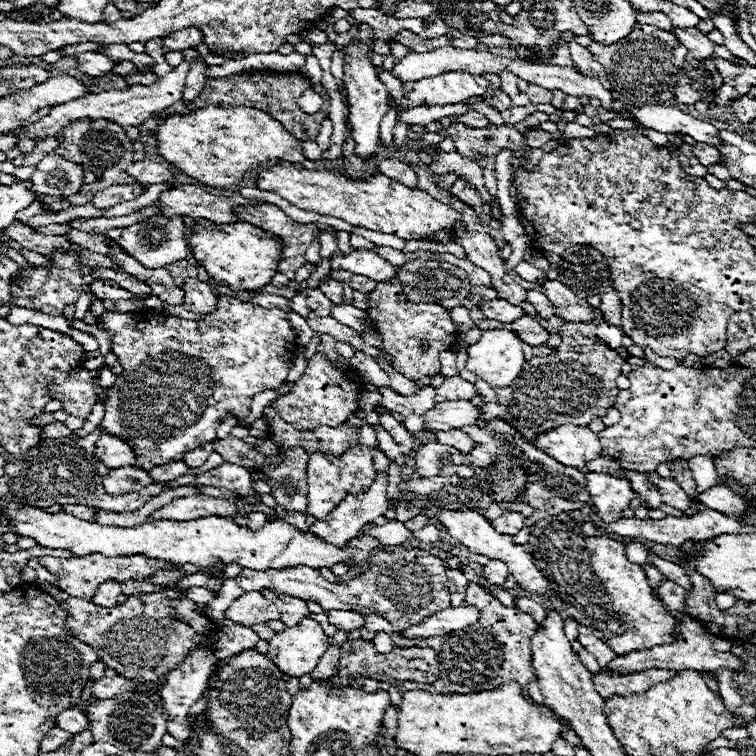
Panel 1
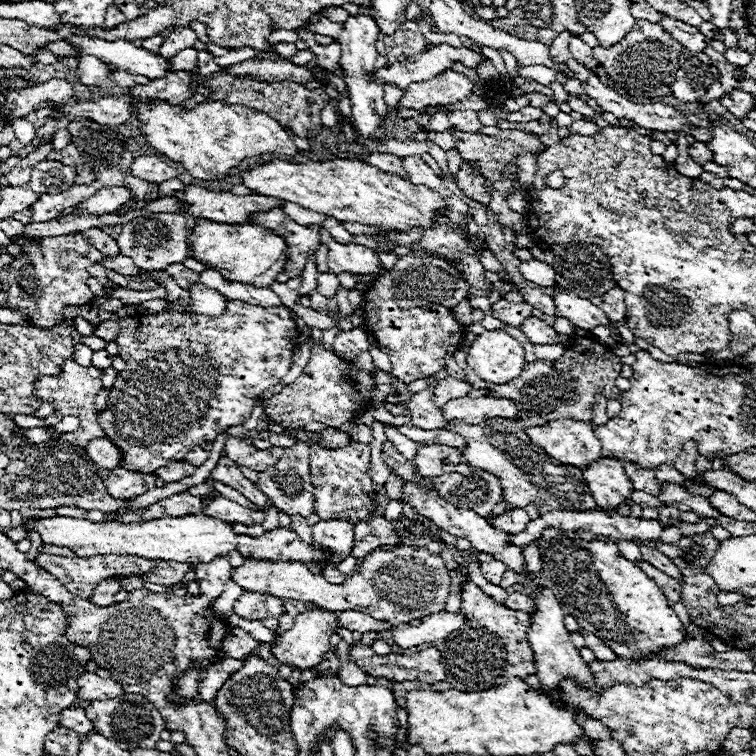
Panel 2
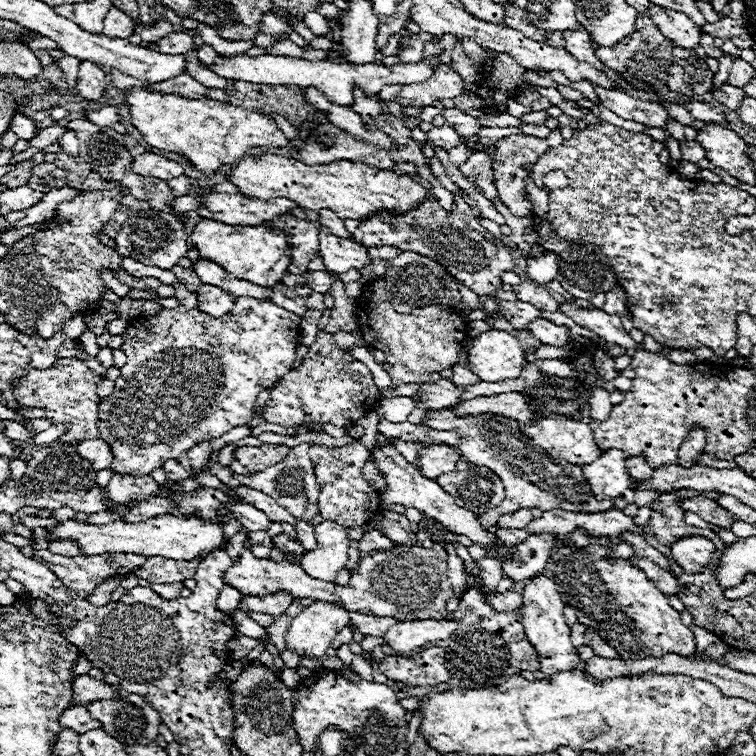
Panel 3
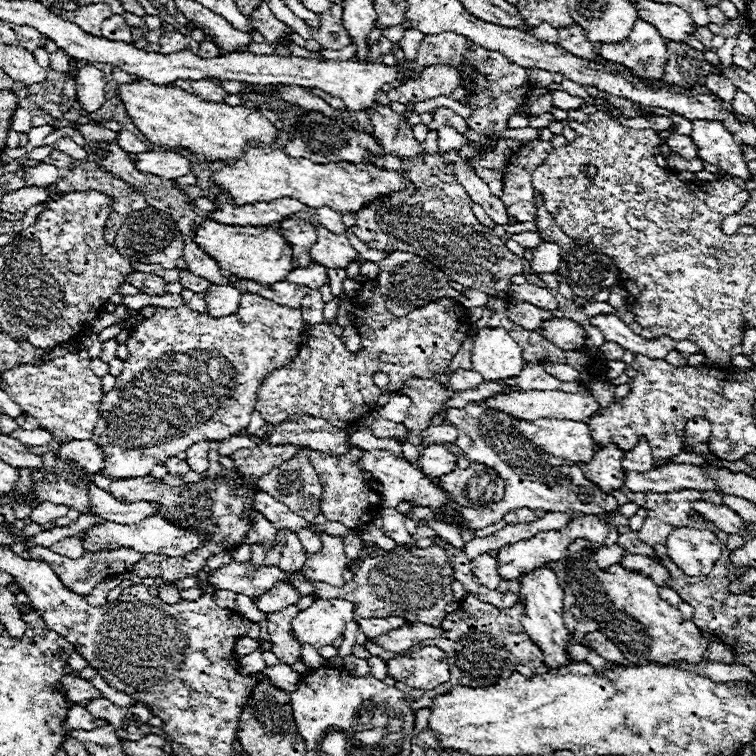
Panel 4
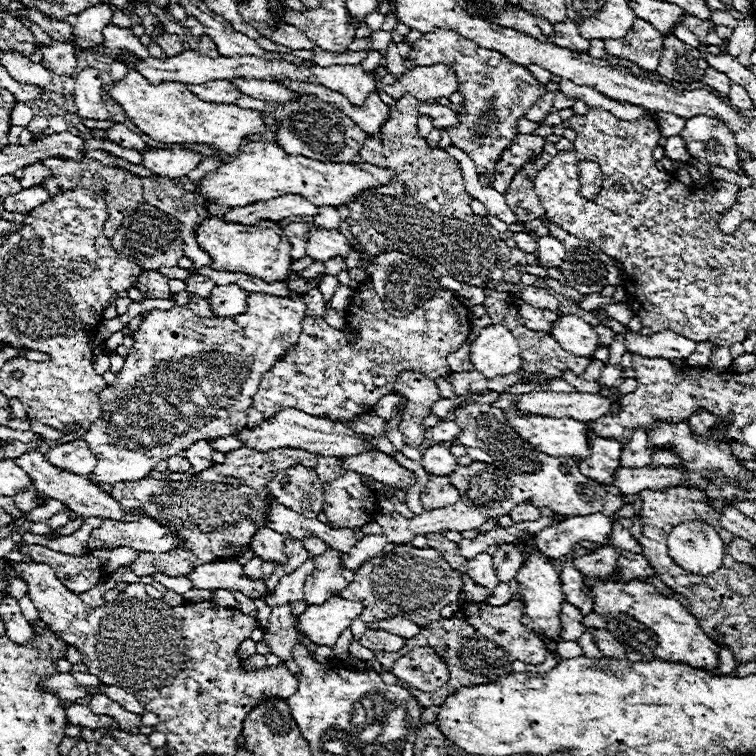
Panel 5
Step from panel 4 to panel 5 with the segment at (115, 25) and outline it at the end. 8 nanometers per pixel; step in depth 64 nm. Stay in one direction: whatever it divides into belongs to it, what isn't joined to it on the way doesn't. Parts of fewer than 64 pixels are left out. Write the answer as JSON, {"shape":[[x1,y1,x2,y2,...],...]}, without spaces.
{"shape":[[108,24,108,26,104,26,102,34,104,34,104,44,106,44,110,56,116,54,116,48,126,48,126,50,134,52,140,58,148,58,150,56,148,48,142,46,140,40,128,28,120,28,120,26]]}

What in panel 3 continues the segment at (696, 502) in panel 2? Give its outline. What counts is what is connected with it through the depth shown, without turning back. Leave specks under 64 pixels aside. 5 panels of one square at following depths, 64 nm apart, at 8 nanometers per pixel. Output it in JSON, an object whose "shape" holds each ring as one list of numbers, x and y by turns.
{"shape":[[694,496,694,498,688,498,688,500,680,500,680,506,684,506,684,510,696,512,702,520,712,522,712,524,722,526,722,528,730,528,730,522,734,520,724,508,720,508,714,500,704,498,704,496]]}

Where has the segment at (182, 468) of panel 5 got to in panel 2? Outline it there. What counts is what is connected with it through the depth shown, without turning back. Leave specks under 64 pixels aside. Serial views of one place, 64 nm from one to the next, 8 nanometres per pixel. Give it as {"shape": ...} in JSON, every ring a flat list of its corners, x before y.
{"shape":[[168,462,168,466,156,470,156,476,164,482,178,482,182,478,186,478,186,470,184,470,184,464,182,462]]}

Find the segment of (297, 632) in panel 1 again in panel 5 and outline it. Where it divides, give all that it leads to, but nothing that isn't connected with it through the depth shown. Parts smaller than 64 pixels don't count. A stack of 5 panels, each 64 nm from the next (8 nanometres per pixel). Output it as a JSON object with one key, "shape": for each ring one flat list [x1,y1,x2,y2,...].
{"shape":[[340,596,330,598,320,606,310,606,298,616,298,630,316,646,334,646,340,634,364,610,362,602,352,602]]}

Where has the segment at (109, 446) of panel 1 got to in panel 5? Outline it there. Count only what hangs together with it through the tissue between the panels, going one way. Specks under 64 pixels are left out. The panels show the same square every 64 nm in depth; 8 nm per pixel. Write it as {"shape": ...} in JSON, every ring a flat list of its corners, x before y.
{"shape":[[72,440,72,442,60,444,52,450,48,450,44,456,48,458,50,464,54,464,58,468,66,468,72,474,80,474,80,476,92,474,92,470,98,464,96,456,90,452,90,448,84,440]]}

